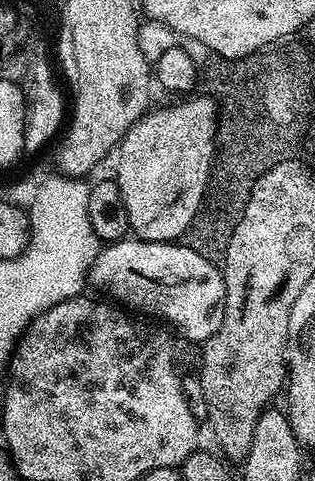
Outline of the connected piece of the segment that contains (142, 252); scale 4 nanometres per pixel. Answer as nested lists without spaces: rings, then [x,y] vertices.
[[[125,237],[109,242],[90,265],[87,284],[92,289],[106,289],[109,298],[131,310],[143,313],[147,308],[156,308],[157,318],[176,325],[190,341],[208,341],[226,318],[226,280],[221,268],[176,241],[139,241]]]

